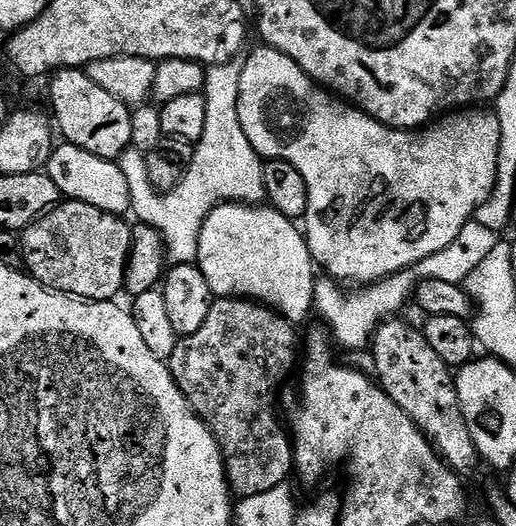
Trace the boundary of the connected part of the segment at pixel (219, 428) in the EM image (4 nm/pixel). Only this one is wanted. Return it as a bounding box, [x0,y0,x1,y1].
[168,298,300,497]

